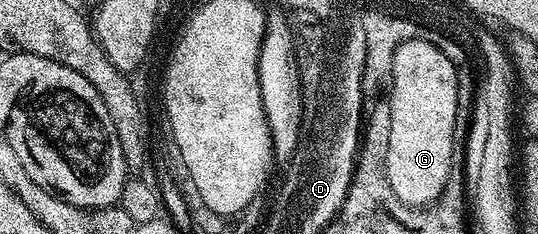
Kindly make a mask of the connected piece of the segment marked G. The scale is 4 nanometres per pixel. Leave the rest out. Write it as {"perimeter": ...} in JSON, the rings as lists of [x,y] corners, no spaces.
{"perimeter":[[[402,41],[397,46],[392,58],[392,80],[389,87],[389,95],[391,94],[391,112],[389,108],[389,117],[385,122],[385,171],[387,173],[387,181],[389,182],[389,186],[393,186],[393,194],[397,194],[397,198],[401,198],[401,202],[405,202],[410,208],[423,208],[424,206],[434,205],[442,197],[444,190],[447,189],[447,179],[451,173],[451,159],[453,158],[453,126],[454,119],[457,118],[458,70],[455,63],[451,61],[450,56],[446,56],[437,46],[431,45],[427,41]]]}

